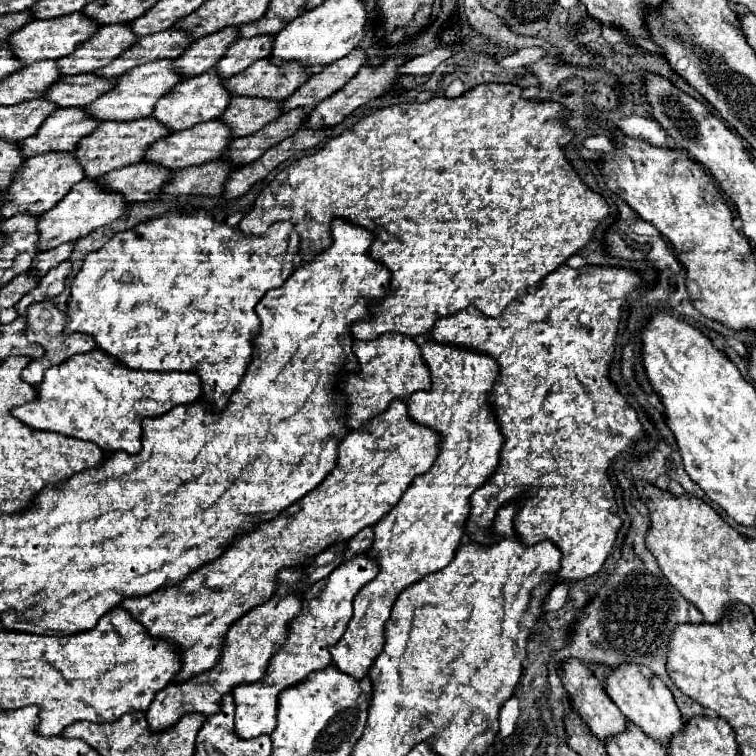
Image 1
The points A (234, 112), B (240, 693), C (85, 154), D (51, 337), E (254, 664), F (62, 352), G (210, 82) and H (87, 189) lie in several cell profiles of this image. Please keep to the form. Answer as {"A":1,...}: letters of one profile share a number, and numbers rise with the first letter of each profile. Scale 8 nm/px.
{"A":1,"B":2,"C":3,"D":4,"E":5,"F":4,"G":6,"H":7}

